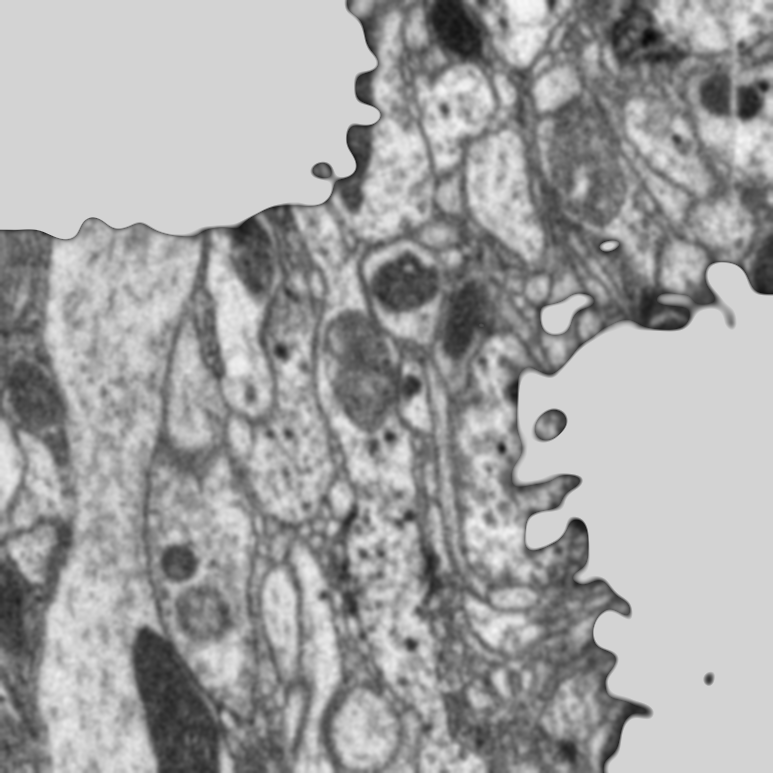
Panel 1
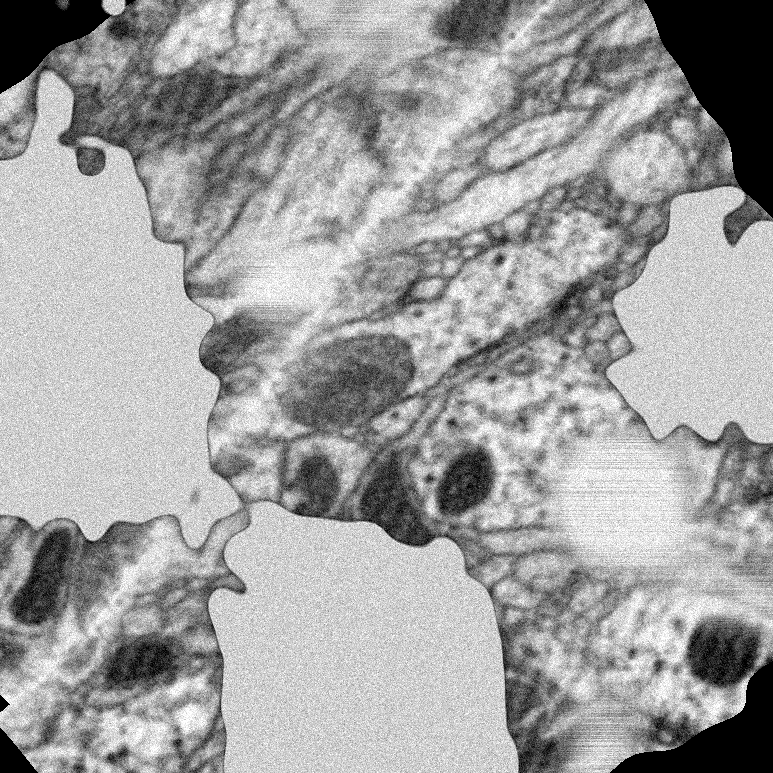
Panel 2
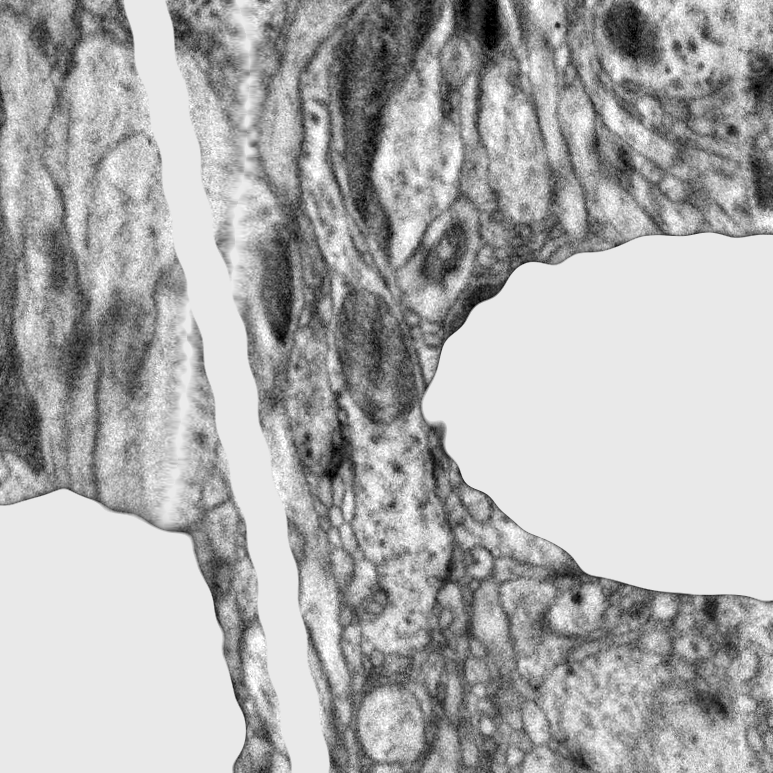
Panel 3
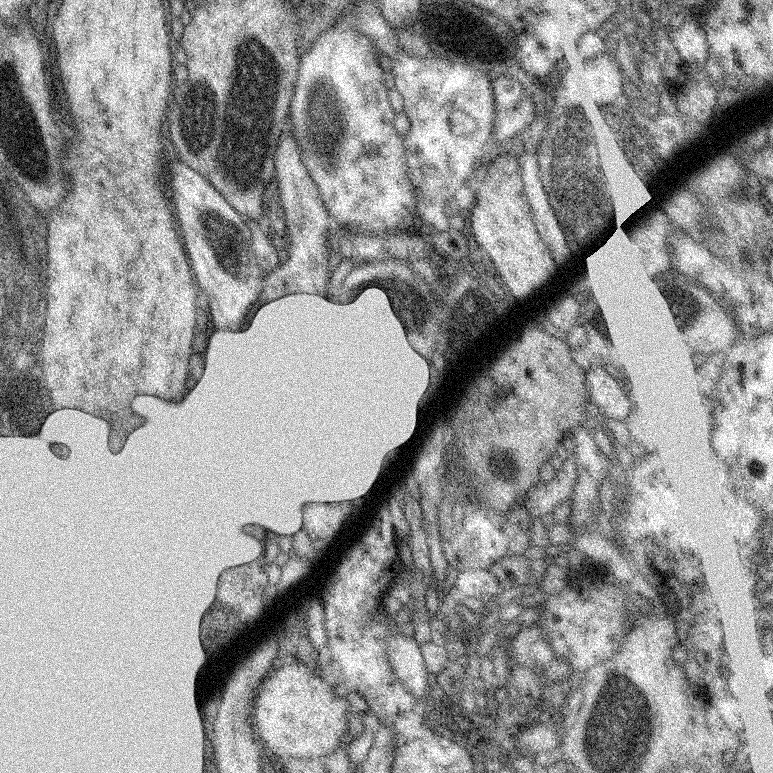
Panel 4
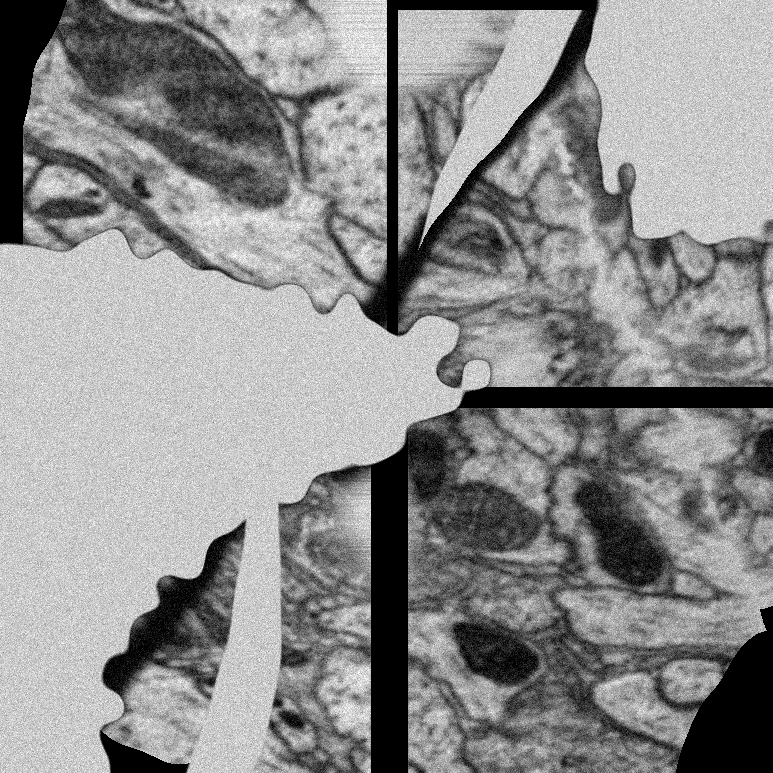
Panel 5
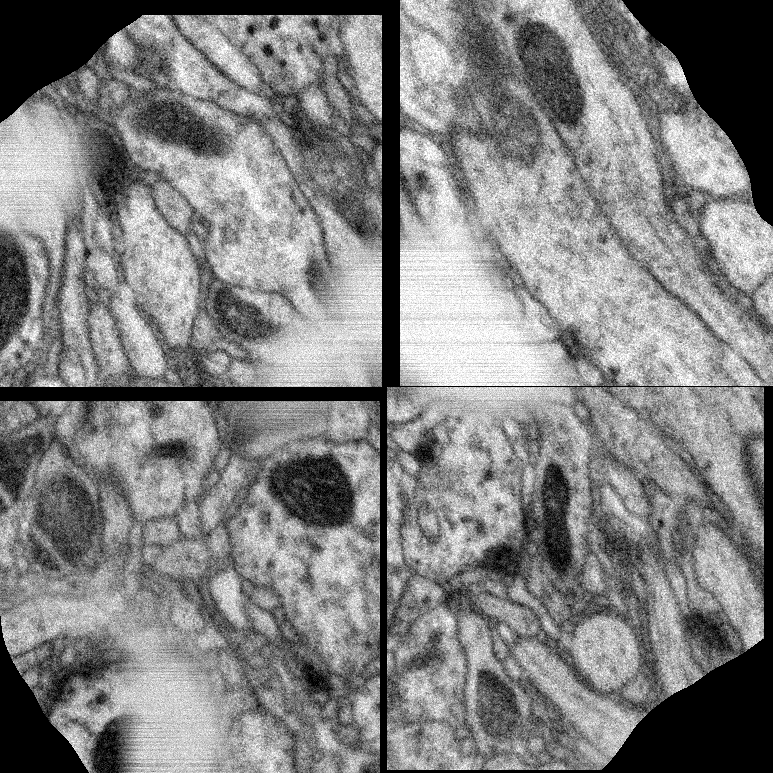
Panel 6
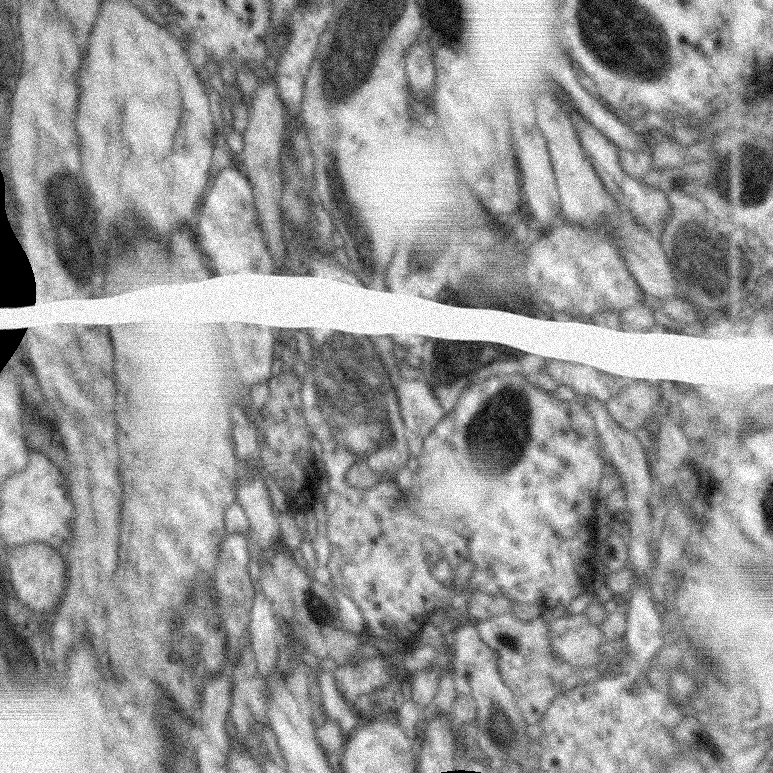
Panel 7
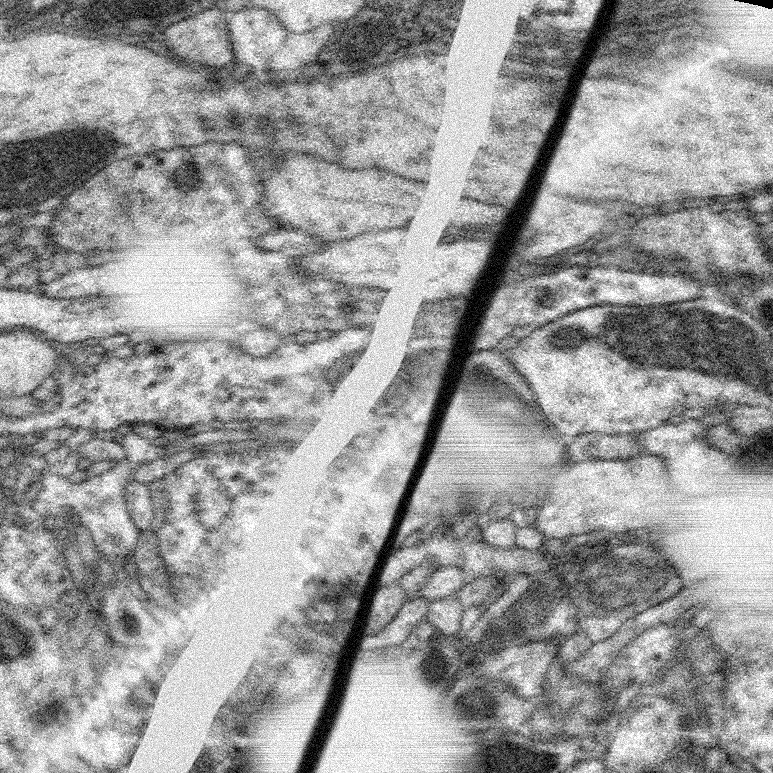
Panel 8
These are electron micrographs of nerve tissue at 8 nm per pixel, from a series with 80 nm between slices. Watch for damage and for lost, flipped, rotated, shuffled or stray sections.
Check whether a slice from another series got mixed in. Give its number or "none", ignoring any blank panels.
5

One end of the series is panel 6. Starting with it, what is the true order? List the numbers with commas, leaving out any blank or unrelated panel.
6, 7, 3, 2, 8, 1, 4

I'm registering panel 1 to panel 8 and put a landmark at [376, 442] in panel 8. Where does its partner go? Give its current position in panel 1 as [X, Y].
[416, 421]

